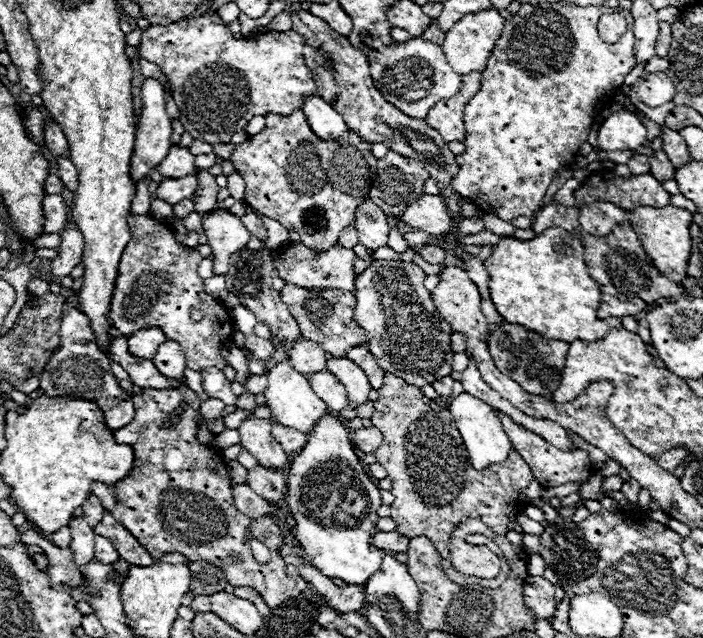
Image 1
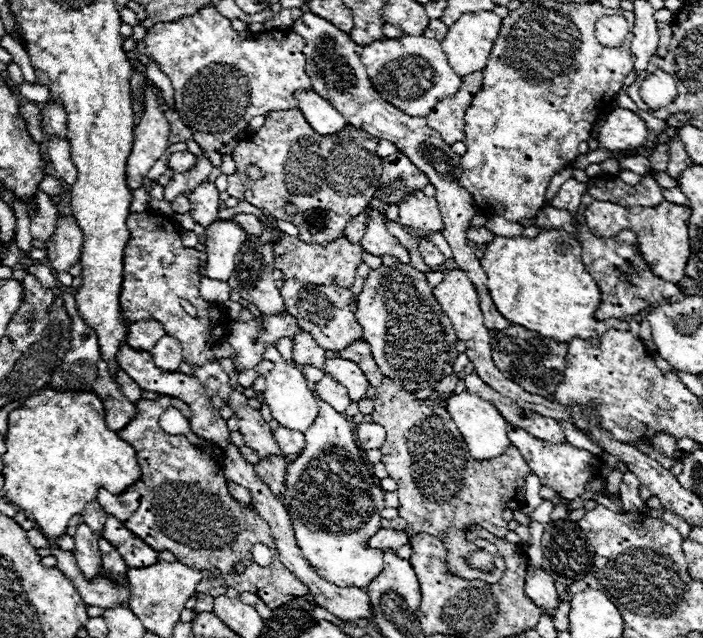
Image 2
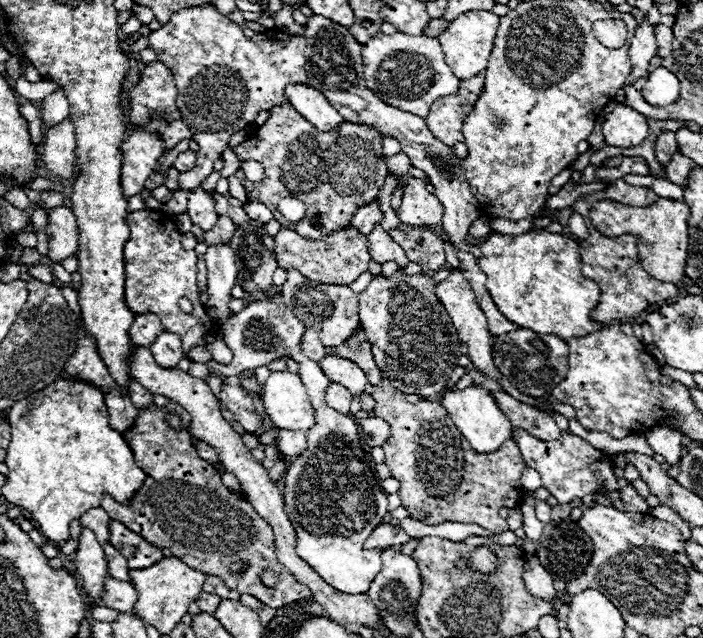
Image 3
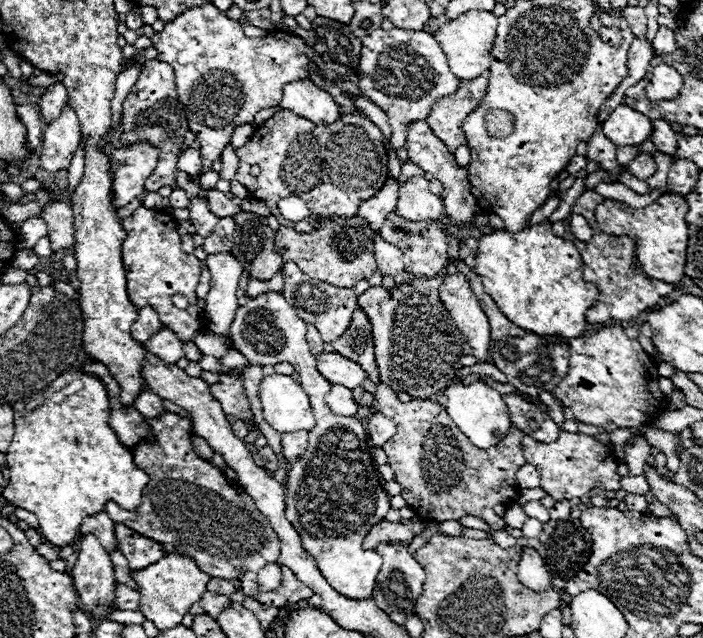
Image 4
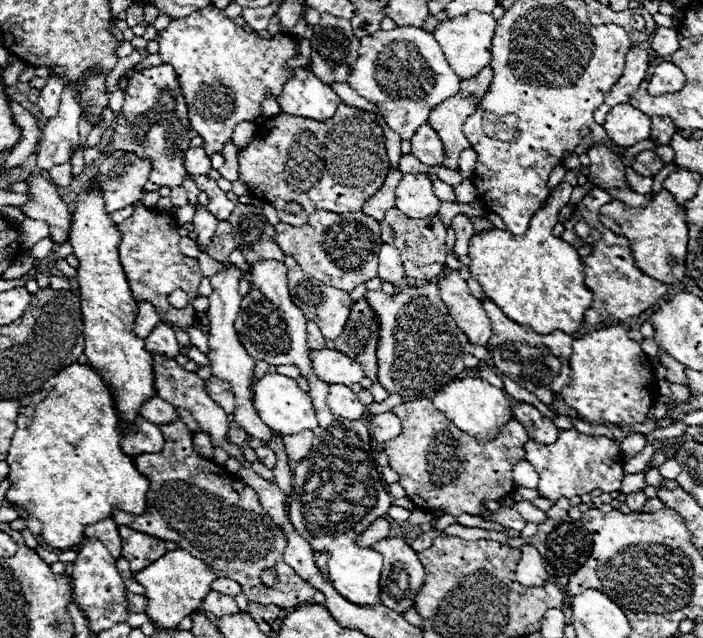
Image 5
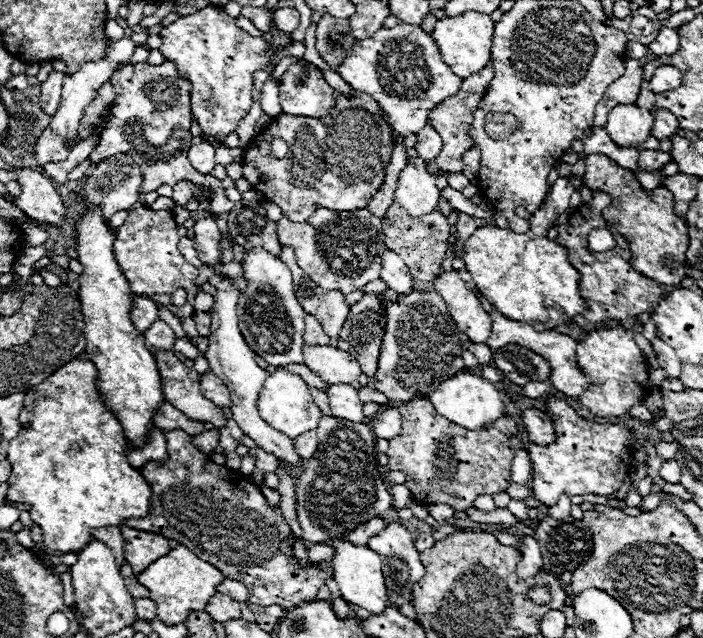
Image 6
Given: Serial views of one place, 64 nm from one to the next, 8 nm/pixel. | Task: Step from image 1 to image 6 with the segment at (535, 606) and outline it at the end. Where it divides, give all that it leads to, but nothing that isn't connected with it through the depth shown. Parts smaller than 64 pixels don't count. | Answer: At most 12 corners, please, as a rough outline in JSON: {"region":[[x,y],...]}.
{"region":[[522,536],[516,574],[528,582],[542,572],[542,554],[532,536]]}

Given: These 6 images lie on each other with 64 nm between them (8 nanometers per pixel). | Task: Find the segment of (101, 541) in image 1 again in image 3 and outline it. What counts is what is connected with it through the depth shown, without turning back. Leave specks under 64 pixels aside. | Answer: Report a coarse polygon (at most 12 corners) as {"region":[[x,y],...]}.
{"region":[[102,544],[110,574],[130,582],[126,558],[112,546]]}

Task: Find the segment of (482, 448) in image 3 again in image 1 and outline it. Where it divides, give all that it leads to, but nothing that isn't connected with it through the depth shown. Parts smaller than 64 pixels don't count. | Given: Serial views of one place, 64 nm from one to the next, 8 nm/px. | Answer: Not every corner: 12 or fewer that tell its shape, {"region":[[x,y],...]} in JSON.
{"region":[[462,392],[448,410],[470,464],[490,468],[514,450],[494,408]]}

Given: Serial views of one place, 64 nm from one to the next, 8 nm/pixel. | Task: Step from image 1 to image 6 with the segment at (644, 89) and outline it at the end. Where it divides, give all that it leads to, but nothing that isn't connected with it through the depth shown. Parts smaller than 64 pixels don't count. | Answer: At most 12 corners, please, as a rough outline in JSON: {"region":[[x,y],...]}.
{"region":[[656,68],[648,90],[662,94],[682,84],[678,68]]}

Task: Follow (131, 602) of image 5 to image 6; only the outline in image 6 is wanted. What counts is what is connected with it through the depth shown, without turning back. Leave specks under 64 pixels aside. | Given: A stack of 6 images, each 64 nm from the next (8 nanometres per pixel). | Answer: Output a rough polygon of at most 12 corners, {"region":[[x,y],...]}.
{"region":[[134,598],[136,616],[156,618],[150,598]]}

